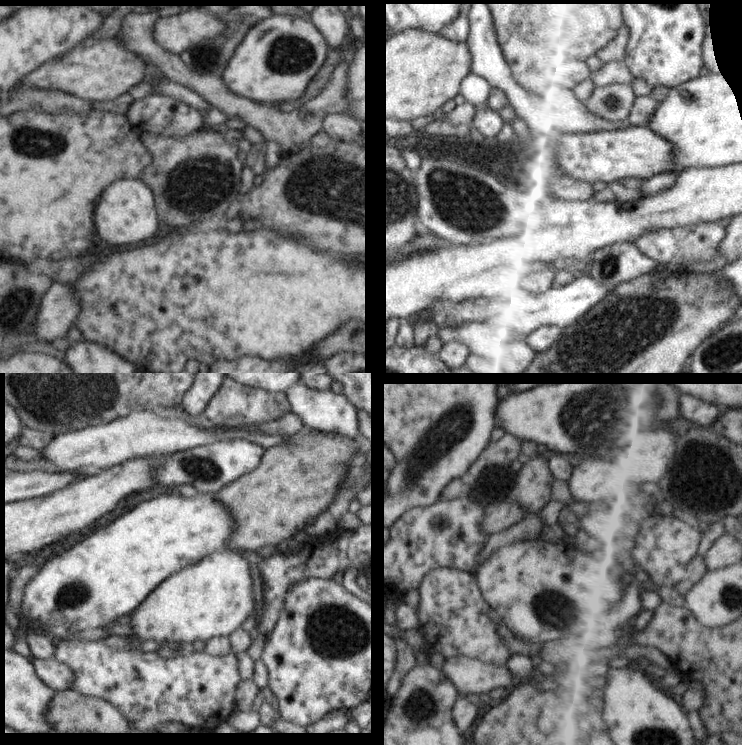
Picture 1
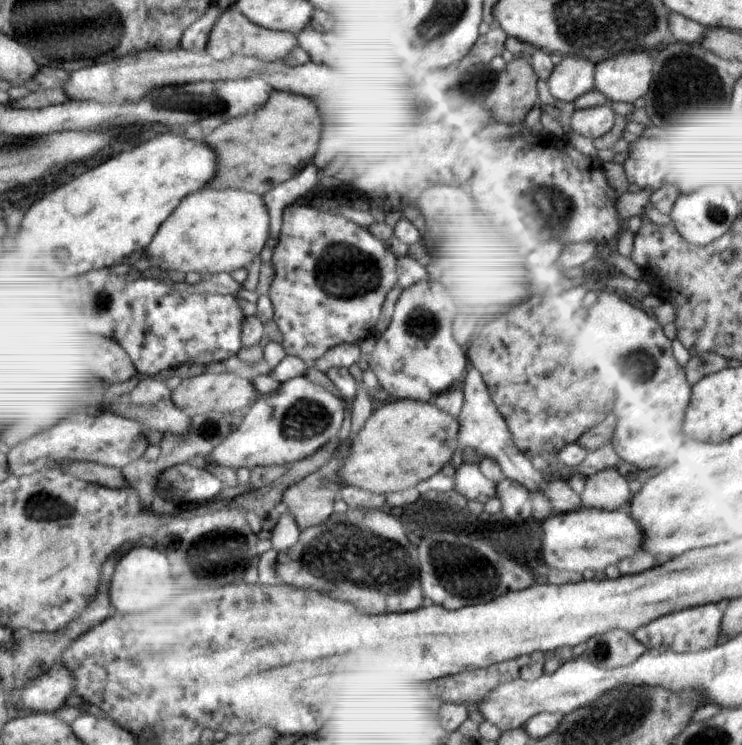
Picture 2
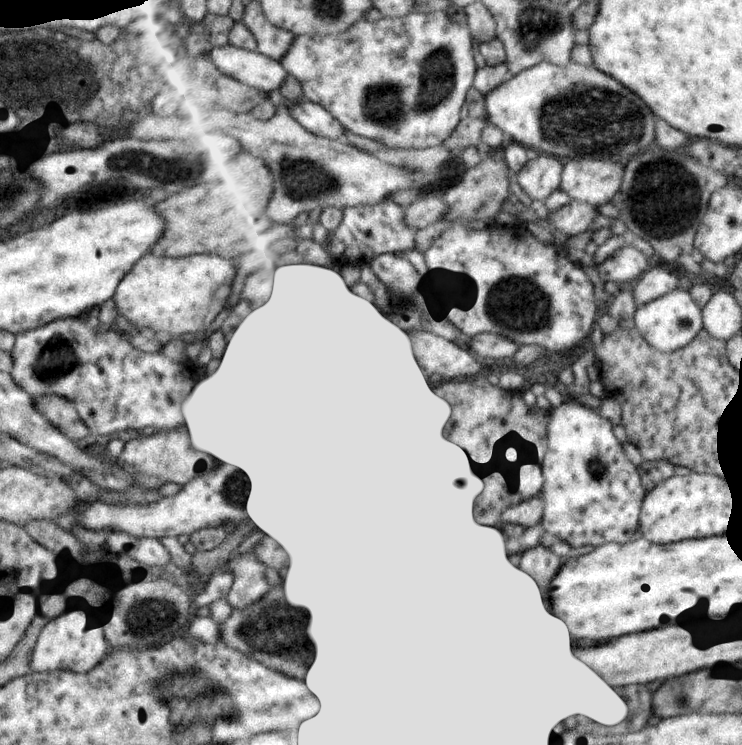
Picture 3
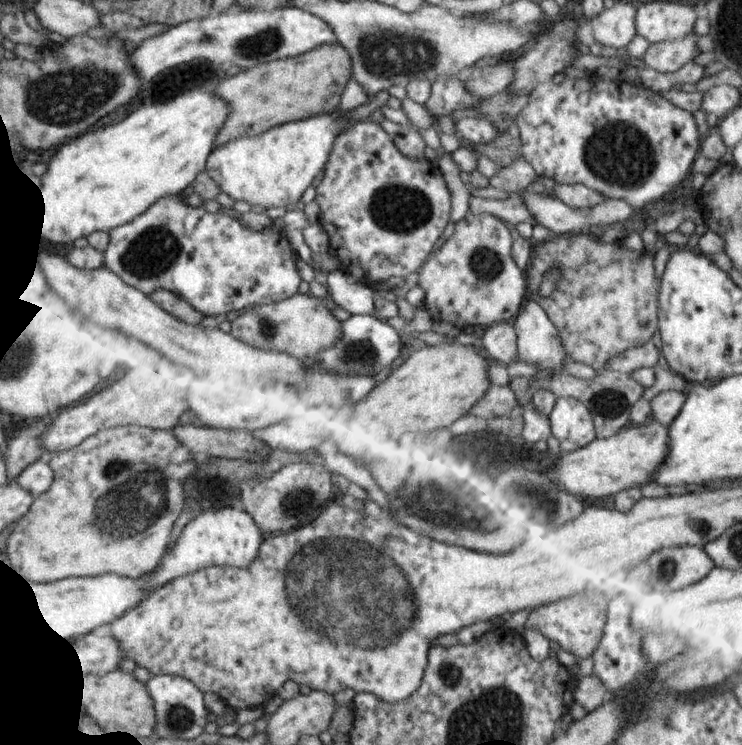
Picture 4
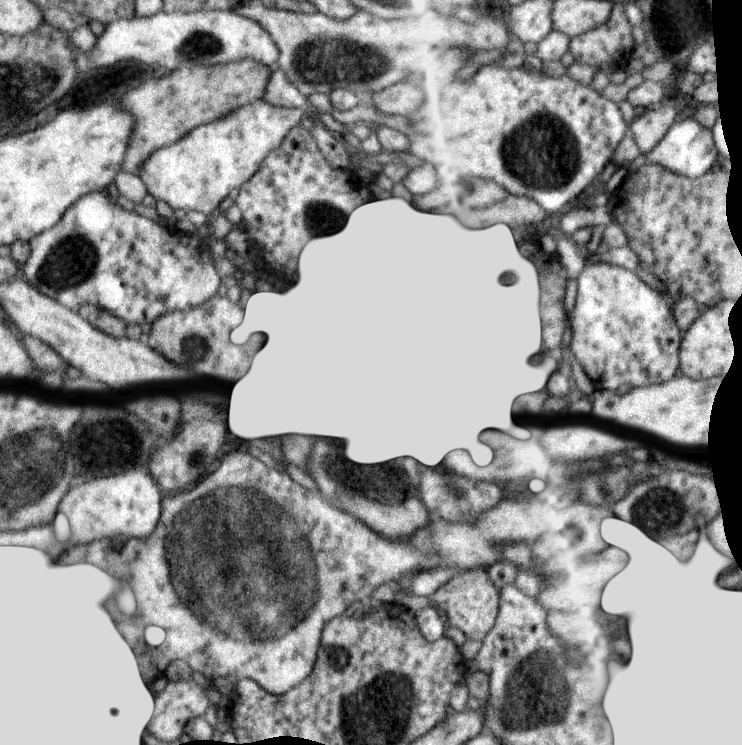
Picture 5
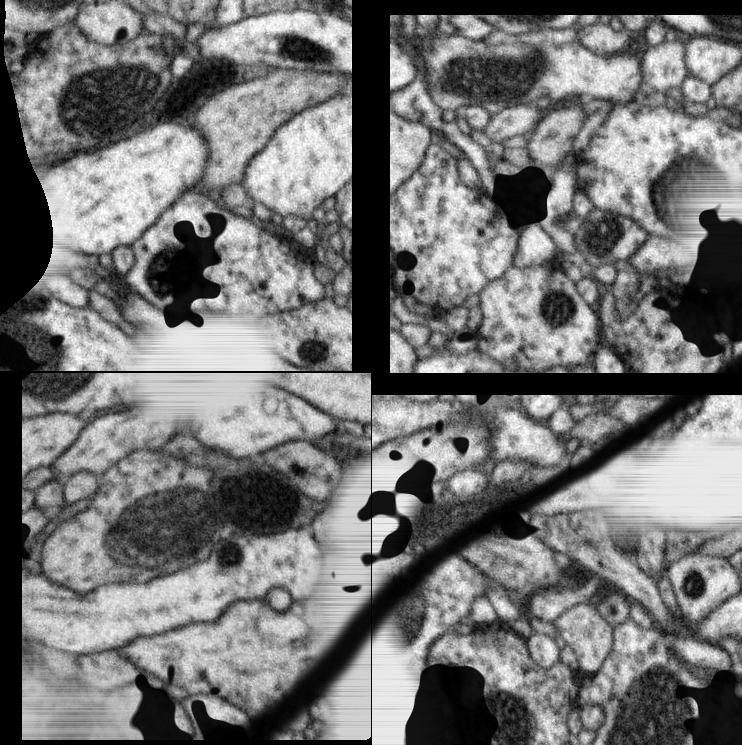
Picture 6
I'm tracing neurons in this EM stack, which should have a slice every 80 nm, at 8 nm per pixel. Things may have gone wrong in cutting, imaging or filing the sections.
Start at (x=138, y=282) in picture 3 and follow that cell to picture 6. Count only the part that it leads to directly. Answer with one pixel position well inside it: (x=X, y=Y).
(x=315, y=155)

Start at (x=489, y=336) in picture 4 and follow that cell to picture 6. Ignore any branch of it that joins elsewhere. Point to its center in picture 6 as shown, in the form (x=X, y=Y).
(x=540, y=402)

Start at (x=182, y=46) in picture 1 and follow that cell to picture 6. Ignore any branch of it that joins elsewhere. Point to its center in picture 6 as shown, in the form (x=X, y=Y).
(x=323, y=337)

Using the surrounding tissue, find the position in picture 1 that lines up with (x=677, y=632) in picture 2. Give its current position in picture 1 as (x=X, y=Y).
(x=688, y=244)

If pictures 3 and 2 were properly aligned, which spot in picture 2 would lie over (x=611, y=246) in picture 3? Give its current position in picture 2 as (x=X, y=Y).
(x=645, y=144)

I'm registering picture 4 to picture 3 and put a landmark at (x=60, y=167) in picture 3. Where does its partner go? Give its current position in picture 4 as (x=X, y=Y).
(x=133, y=59)

